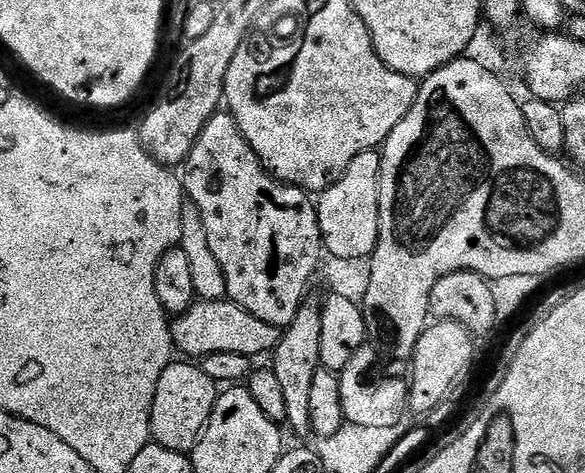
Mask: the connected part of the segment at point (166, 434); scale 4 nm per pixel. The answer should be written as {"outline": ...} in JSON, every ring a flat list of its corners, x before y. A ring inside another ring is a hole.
{"outline":[[173,360,166,372,162,372,162,380,158,380,154,392,154,408,150,416,151,441,179,454,191,455,214,412,217,397,218,384,206,376,203,365,188,360]]}

